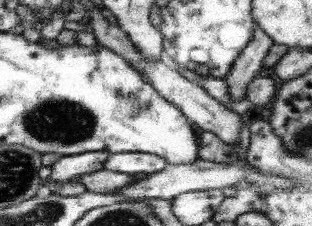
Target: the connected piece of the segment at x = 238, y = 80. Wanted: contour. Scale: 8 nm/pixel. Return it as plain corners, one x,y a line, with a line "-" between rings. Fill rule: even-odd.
256,25
253,40
241,52
241,56
229,71
229,75
223,79
227,84
228,92
231,93
231,101
245,100
248,85
264,66
265,56
268,56
274,44
268,33

